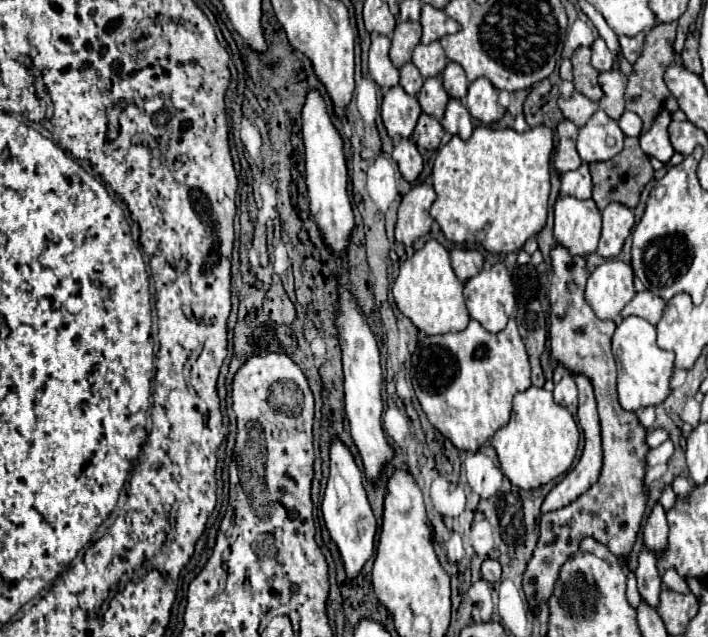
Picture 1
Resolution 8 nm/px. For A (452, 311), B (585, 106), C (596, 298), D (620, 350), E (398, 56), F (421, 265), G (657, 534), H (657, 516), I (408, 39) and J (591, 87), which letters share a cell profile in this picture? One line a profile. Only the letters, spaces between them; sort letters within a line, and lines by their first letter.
A F
B
C
D
E I
G H
J

